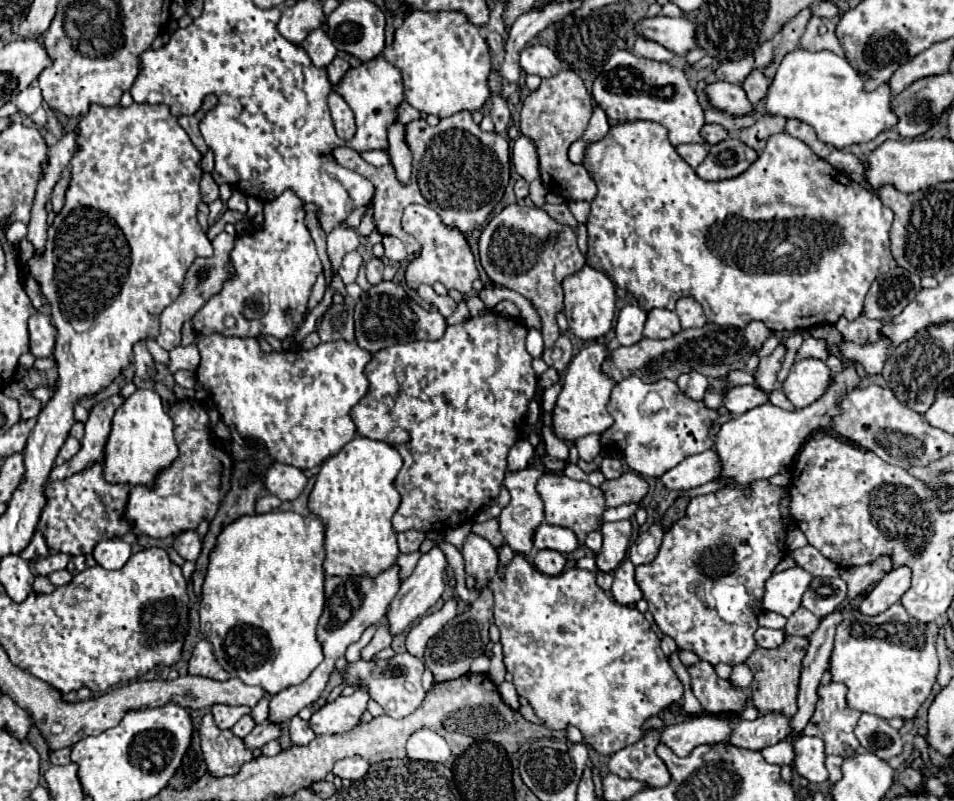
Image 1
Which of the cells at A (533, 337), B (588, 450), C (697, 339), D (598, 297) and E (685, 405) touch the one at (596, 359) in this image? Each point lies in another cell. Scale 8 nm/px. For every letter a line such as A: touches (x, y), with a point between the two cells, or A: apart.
A: apart
B: touches (586, 435)
C: touches (602, 364)
D: touches (593, 340)
E: touches (607, 410)

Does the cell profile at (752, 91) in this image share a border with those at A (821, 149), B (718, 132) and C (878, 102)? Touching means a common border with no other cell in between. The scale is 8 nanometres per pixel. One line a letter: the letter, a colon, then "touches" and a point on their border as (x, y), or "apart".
A: apart
B: apart
C: touches (766, 94)

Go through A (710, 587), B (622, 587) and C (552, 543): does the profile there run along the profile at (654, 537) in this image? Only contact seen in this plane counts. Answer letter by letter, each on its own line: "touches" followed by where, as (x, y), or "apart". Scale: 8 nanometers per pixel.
A: touches (656, 554)
B: touches (630, 560)
C: apart

